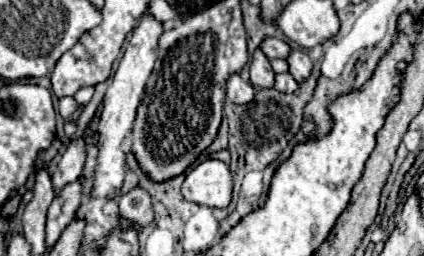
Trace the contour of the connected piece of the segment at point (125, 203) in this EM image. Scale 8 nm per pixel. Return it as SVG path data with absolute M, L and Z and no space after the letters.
M136 186L128 194L120 196L120 216L136 226L148 226L154 220L150 194Z

